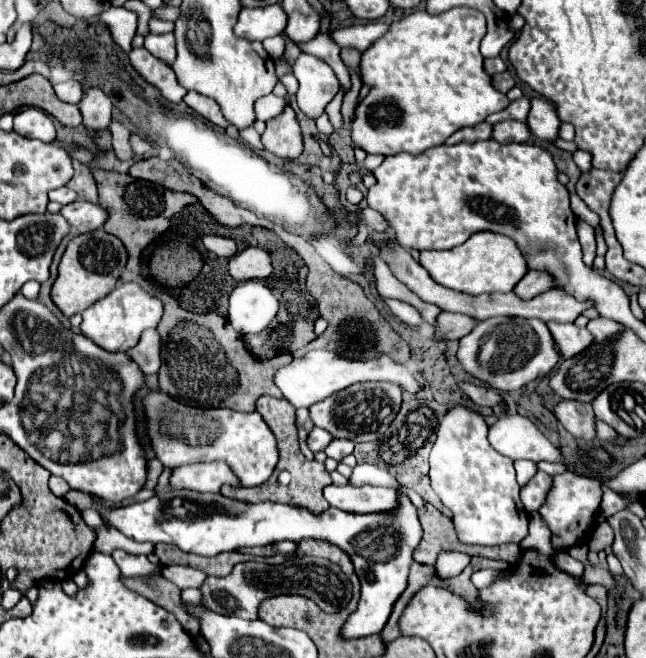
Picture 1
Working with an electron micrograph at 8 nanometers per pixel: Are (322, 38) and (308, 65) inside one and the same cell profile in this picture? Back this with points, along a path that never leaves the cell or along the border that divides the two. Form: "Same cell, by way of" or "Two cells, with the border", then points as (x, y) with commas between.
Two cells, with the border (302, 52), (314, 55), (325, 61), (335, 72), (337, 79), (340, 81), (340, 86)

